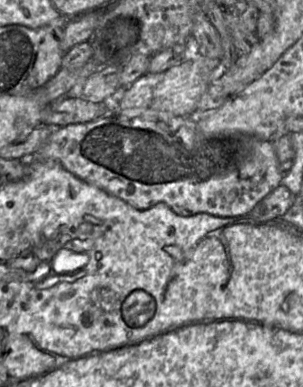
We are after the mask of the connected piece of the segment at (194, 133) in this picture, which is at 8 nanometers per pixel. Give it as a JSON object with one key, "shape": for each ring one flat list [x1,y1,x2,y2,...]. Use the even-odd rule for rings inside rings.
{"shape":[[114,112,90,122,53,128,33,157,56,162,79,179,141,210,162,202,182,216,197,213,219,217,241,216,282,185,284,173,280,170,273,140,248,134,206,137,189,116,159,118]]}

